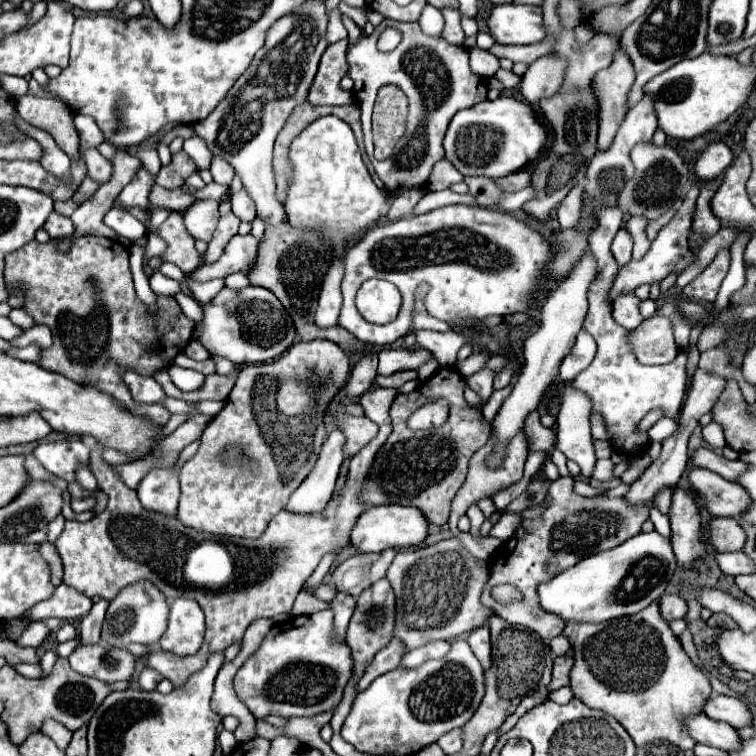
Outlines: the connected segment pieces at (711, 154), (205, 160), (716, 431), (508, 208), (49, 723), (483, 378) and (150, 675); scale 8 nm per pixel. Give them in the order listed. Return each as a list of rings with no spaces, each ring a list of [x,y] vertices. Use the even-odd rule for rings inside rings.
[[[714,142],[706,146],[696,162],[696,176],[700,180],[718,178],[734,160],[734,152],[724,142]]]
[[[192,136],[188,140],[184,140],[184,152],[196,162],[198,170],[204,170],[204,168],[210,168],[210,162],[212,162],[212,154],[206,146],[206,142],[202,142],[202,138],[198,136]]]
[[[710,422],[708,426],[702,428],[702,434],[704,434],[704,440],[714,448],[724,448],[724,432],[722,432],[722,426],[716,424],[716,422]]]
[[[532,184],[526,186],[524,190],[518,190],[518,192],[512,192],[512,194],[504,194],[504,196],[502,196],[502,202],[498,204],[498,208],[504,210],[504,212],[516,212],[516,210],[520,210],[526,202],[530,202],[530,198],[534,198],[534,188],[532,188]]]
[[[46,720],[46,722],[42,724],[40,732],[46,734],[46,736],[50,736],[60,750],[66,750],[66,746],[70,744],[70,738],[72,738],[72,732],[66,730],[66,728],[64,728],[60,722],[56,722],[56,720]]]
[[[482,368],[480,372],[476,372],[474,376],[468,378],[468,386],[472,390],[476,390],[476,394],[482,398],[482,400],[488,400],[490,394],[492,394],[492,382],[494,382],[494,370],[490,368]]]
[[[146,666],[146,668],[142,670],[140,678],[138,678],[142,690],[154,690],[160,680],[162,680],[162,674],[158,674],[158,672],[156,672],[154,668],[150,668],[150,666]]]

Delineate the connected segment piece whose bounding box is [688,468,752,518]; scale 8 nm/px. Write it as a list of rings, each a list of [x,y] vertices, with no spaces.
[[[694,468],[690,470],[690,482],[694,490],[700,494],[702,504],[708,508],[710,514],[714,516],[732,516],[736,518],[746,510],[746,506],[752,504],[750,494],[746,494],[746,488],[738,486],[736,482],[724,480],[722,476],[704,470],[704,468]]]

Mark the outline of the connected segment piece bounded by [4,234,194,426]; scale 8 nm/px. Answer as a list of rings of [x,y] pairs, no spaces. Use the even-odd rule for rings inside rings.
[[[88,234],[78,238],[66,254],[54,250],[54,242],[28,242],[8,254],[4,270],[6,288],[10,292],[22,290],[24,294],[22,310],[34,318],[34,324],[46,324],[52,330],[54,342],[40,352],[38,364],[74,382],[102,386],[102,392],[114,396],[134,414],[164,426],[170,412],[162,404],[134,402],[122,376],[126,370],[154,376],[162,366],[170,366],[192,340],[194,322],[184,316],[174,298],[156,296],[156,310],[138,300],[128,250],[118,240]]]

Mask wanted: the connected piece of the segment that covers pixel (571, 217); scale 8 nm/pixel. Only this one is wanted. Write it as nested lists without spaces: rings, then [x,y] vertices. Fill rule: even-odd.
[[[578,184],[574,186],[568,196],[560,202],[558,206],[558,222],[562,228],[574,228],[578,226],[578,218],[580,218],[580,204],[582,204],[582,192],[584,188]]]

